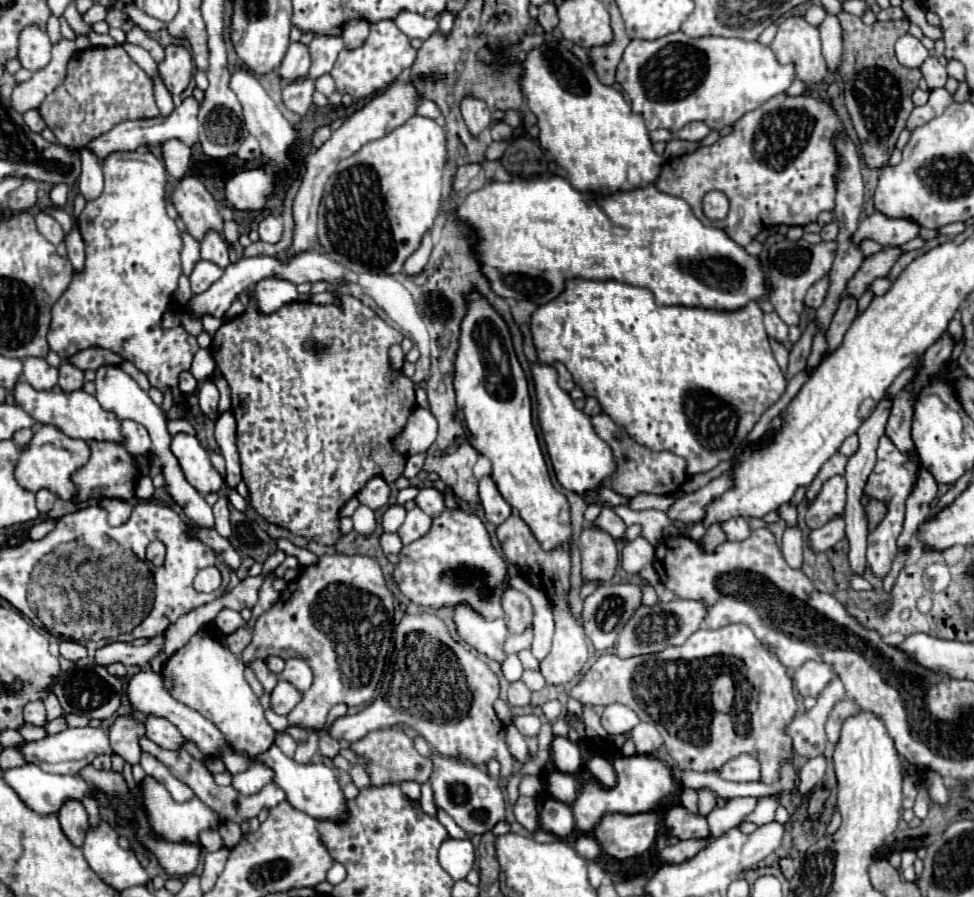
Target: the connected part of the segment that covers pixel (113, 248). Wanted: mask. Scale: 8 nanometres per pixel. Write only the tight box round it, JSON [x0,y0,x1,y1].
[48,152,196,410]

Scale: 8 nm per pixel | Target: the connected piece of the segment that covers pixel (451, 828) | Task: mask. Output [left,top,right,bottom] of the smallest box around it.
[438,810,470,840]

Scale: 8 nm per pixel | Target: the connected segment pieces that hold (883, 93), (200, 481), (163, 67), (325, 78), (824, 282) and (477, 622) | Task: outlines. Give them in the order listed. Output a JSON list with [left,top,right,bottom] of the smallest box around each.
[[836,12,922,168],[172,434,224,494],[158,44,192,96],[316,74,335,97],[804,278,828,308],[452,602,508,662]]

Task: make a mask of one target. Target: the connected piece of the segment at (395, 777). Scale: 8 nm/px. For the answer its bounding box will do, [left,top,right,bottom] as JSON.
[350,728,432,786]

